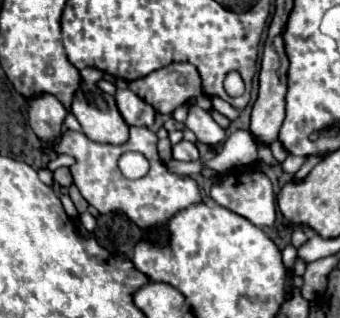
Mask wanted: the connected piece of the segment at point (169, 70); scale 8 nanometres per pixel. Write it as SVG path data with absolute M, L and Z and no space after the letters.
M170 63L142 79L130 81L128 87L158 113L172 113L182 103L204 93L198 69L190 63Z

